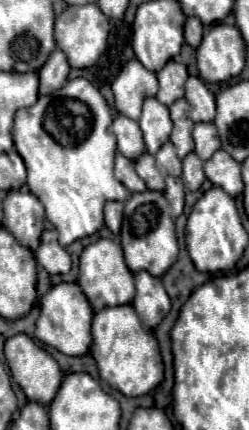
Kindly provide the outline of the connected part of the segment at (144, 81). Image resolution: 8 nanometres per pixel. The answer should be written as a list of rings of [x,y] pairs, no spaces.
[[[132,59],[114,79],[112,91],[116,97],[116,109],[130,119],[138,119],[142,101],[158,91],[156,73],[150,73],[138,59]]]

